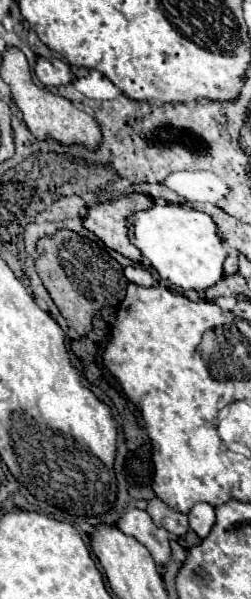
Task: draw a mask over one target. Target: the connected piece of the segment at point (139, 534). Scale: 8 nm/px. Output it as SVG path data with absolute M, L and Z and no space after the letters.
M129 505L125 517L117 523L117 527L125 535L131 535L139 543L143 543L151 551L151 555L159 567L165 567L169 563L169 559L171 559L169 533L163 527L157 527L151 521L147 511L141 511L141 509Z

